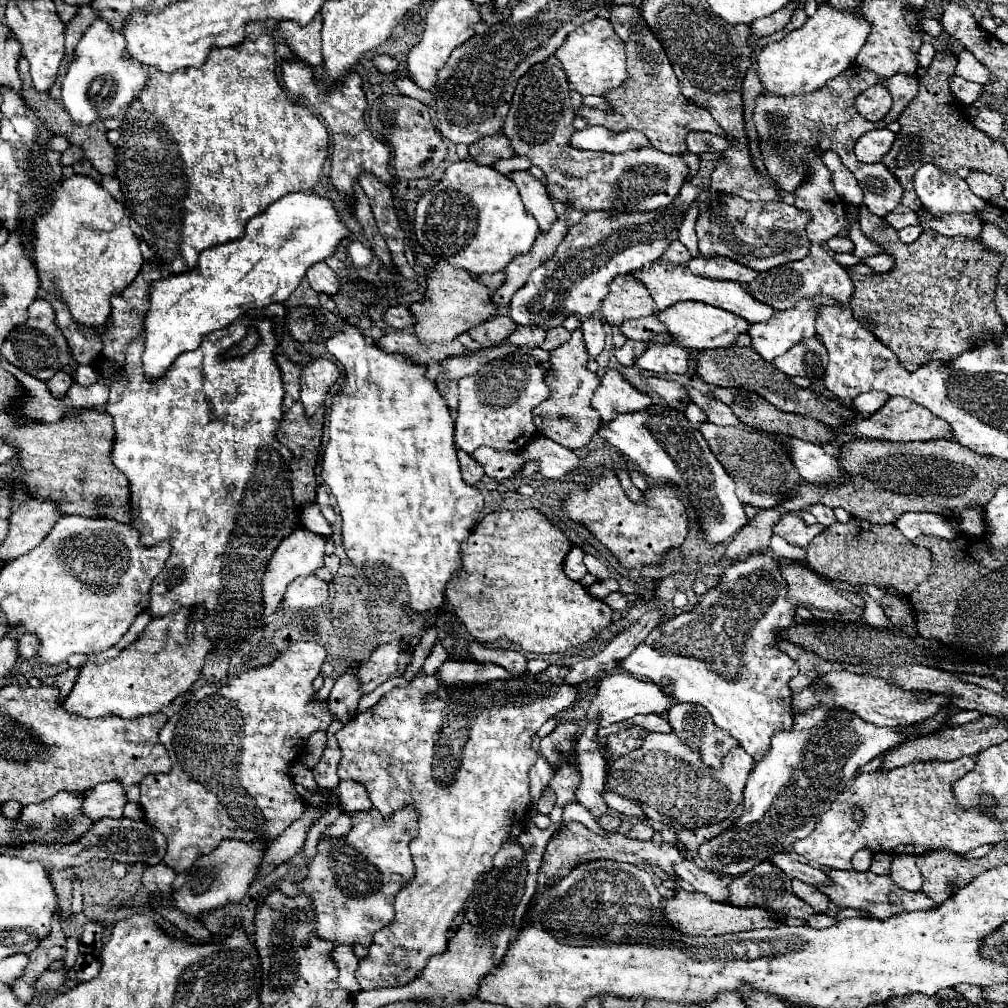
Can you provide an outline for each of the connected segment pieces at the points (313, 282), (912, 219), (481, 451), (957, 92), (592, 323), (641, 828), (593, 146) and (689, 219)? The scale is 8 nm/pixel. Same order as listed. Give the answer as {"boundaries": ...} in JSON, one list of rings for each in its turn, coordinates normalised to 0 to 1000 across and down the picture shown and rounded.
{"boundaries":[[[[318,259],[318,261],[313,261],[313,263],[305,269],[305,277],[307,277],[307,283],[309,283],[314,291],[332,293],[332,291],[338,287],[338,277],[336,277],[336,273],[334,273],[326,263],[322,263],[320,259]]],[[[892,203],[882,213],[878,213],[878,221],[884,223],[884,225],[888,225],[888,227],[896,227],[900,223],[910,223],[910,211],[904,209],[902,205]]],[[[475,443],[469,447],[469,455],[477,459],[481,469],[491,477],[511,473],[521,461],[521,453],[515,447],[493,447],[487,443]]],[[[943,74],[941,76],[941,88],[943,88],[943,94],[955,102],[955,104],[963,104],[965,100],[969,100],[975,92],[975,84],[971,82],[963,82],[963,80],[957,80],[949,74]]],[[[594,313],[582,314],[576,322],[578,328],[578,336],[580,336],[580,344],[586,356],[590,356],[598,344],[600,344],[600,328],[598,328],[598,316]]],[[[632,816],[632,818],[628,818],[628,822],[624,824],[622,830],[634,832],[634,834],[646,834],[648,822],[646,822],[642,816]]],[[[596,124],[580,126],[572,130],[566,138],[566,146],[584,148],[584,150],[602,150],[602,152],[618,152],[624,148],[640,148],[646,146],[644,138],[634,130],[618,130],[610,132]]],[[[686,201],[684,209],[680,211],[680,219],[678,219],[676,227],[674,227],[674,239],[682,245],[688,255],[693,255],[693,249],[691,249],[691,233],[689,233],[691,213],[693,213],[691,201]]]]}

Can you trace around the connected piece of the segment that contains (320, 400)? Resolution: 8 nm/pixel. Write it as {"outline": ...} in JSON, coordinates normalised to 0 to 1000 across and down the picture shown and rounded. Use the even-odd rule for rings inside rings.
{"outline":[[[309,356],[301,368],[299,368],[299,400],[303,402],[303,412],[311,412],[324,396],[326,392],[326,386],[334,380],[338,368],[336,364],[330,360],[330,358],[318,358],[318,356]]]}

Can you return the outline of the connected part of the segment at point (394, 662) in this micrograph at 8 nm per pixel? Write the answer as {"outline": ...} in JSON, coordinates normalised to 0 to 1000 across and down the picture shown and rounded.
{"outline":[[[392,638],[376,642],[368,650],[366,658],[354,662],[354,674],[358,678],[360,689],[372,686],[380,676],[400,670],[406,656],[408,656],[406,648],[400,646],[398,642],[394,642]]]}

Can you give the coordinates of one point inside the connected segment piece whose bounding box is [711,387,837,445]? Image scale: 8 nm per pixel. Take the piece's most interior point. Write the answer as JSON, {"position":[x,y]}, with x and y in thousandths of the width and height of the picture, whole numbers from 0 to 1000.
{"position":[744,406]}

